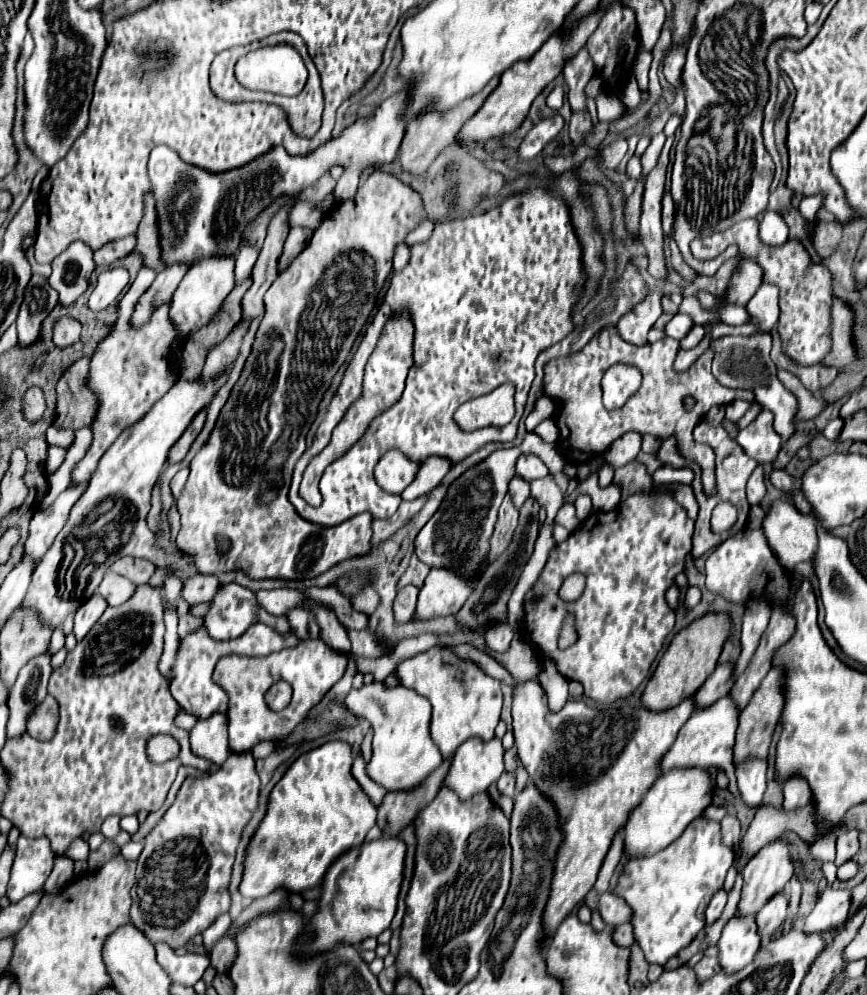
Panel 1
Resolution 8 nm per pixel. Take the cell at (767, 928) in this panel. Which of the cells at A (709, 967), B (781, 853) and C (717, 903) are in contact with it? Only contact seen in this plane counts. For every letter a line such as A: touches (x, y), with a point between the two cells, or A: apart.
A: apart
B: touches (768, 899)
C: apart

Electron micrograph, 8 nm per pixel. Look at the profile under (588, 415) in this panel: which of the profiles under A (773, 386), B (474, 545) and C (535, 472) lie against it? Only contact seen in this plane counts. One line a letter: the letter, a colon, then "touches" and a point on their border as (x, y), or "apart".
A: touches (724, 385)
B: touches (560, 452)
C: apart

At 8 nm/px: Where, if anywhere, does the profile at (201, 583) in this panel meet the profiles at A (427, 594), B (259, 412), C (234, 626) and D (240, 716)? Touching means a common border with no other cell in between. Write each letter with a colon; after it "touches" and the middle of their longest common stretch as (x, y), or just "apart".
A: apart
B: touches (206, 574)
C: touches (215, 593)
D: apart

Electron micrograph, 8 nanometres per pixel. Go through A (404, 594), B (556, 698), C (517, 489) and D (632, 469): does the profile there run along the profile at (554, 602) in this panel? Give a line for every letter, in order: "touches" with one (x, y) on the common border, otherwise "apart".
A: apart
B: touches (555, 667)
C: apart
D: touches (638, 490)

